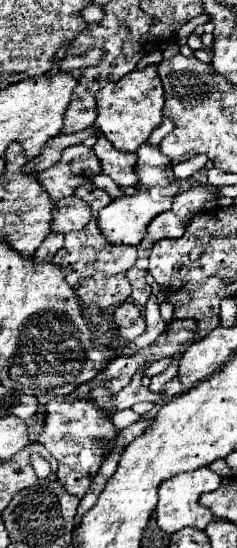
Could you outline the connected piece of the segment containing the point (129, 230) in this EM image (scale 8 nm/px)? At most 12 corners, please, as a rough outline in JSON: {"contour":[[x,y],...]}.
{"contour":[[158,146],[136,154],[140,192],[112,200],[98,226],[112,244],[140,244],[170,210],[178,180]]}

